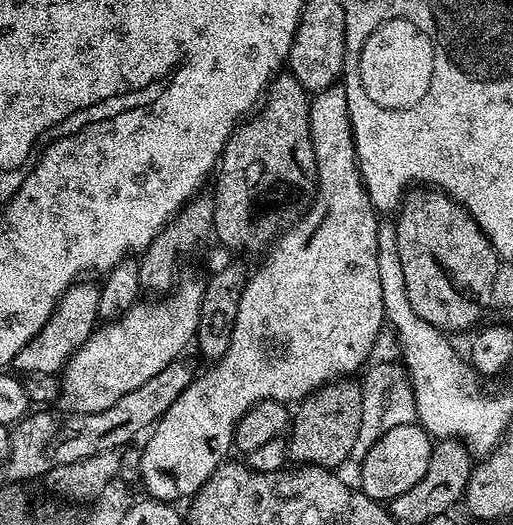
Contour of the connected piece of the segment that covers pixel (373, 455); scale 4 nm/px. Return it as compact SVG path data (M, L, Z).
M418 423L385 431L385 435L381 435L381 439L377 439L377 443L373 443L373 447L369 447L369 451L361 459L360 465L363 466L359 469L358 488L366 497L380 503L389 503L397 499L397 495L405 495L405 491L409 491L409 487L414 487L421 480L421 475L425 475L432 444L431 434L426 433Z

